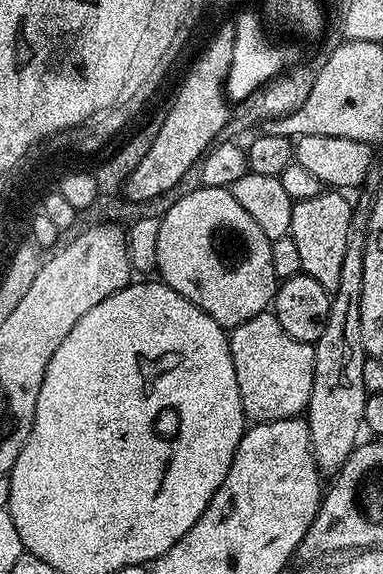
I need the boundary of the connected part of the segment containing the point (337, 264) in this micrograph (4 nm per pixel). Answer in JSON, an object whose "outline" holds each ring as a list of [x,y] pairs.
{"outline":[[[322,190],[315,198],[298,200],[291,210],[288,236],[299,250],[299,262],[304,275],[315,278],[323,290],[330,294],[339,286],[339,273],[343,267],[343,254],[347,251],[347,234],[351,230],[353,204],[348,195],[337,190]]]}

